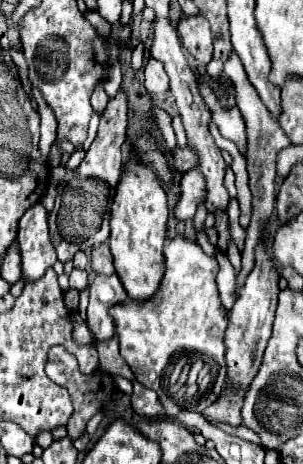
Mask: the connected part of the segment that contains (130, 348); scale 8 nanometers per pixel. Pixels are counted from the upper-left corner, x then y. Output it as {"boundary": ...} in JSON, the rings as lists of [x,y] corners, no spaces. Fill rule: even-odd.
{"boundary":[[[181,236],[173,238],[165,246],[165,264],[165,276],[153,298],[147,302],[129,300],[123,306],[113,306],[111,316],[115,318],[117,336],[121,340],[121,356],[145,388],[159,392],[157,396],[165,412],[175,418],[179,414],[179,404],[169,398],[163,388],[163,372],[171,356],[183,350],[201,352],[213,360],[225,360],[223,336],[227,330],[227,312],[223,310],[215,284],[219,264],[215,256],[207,256],[197,242]]]}

